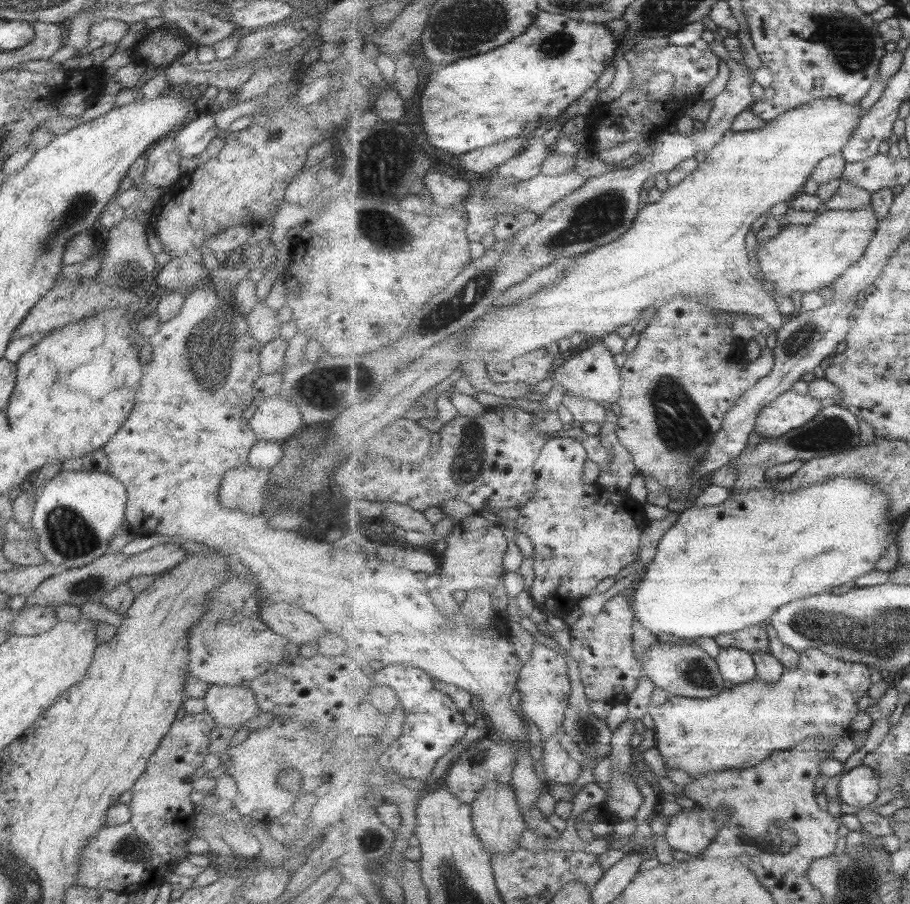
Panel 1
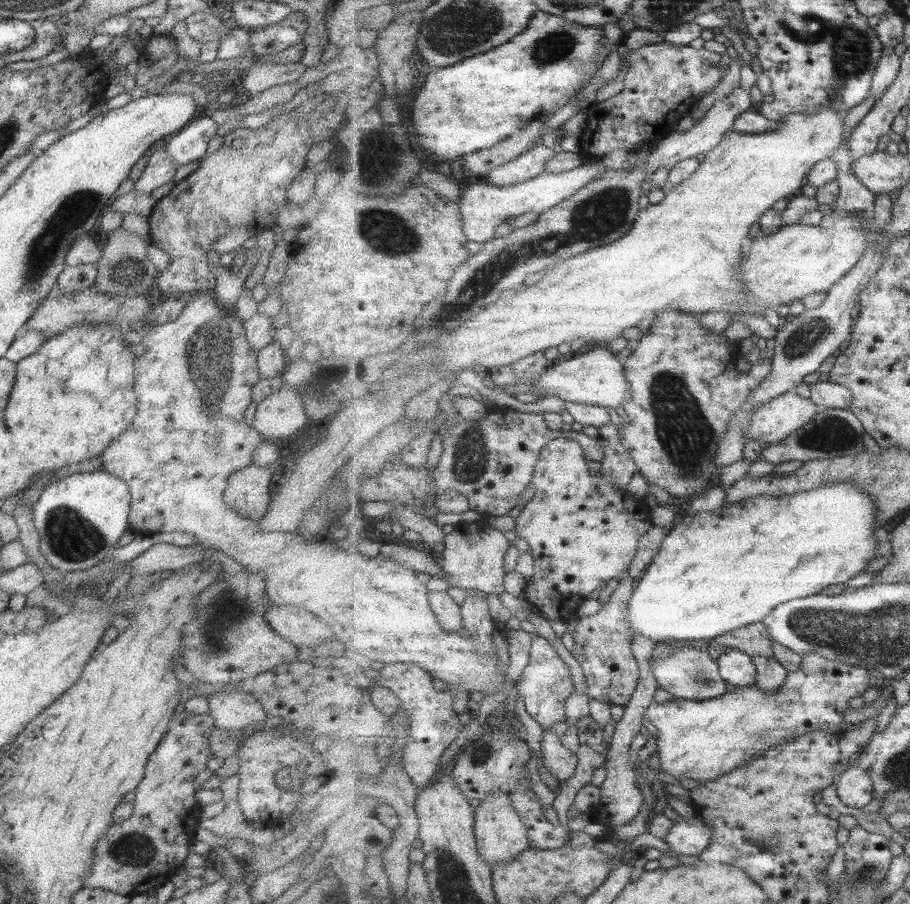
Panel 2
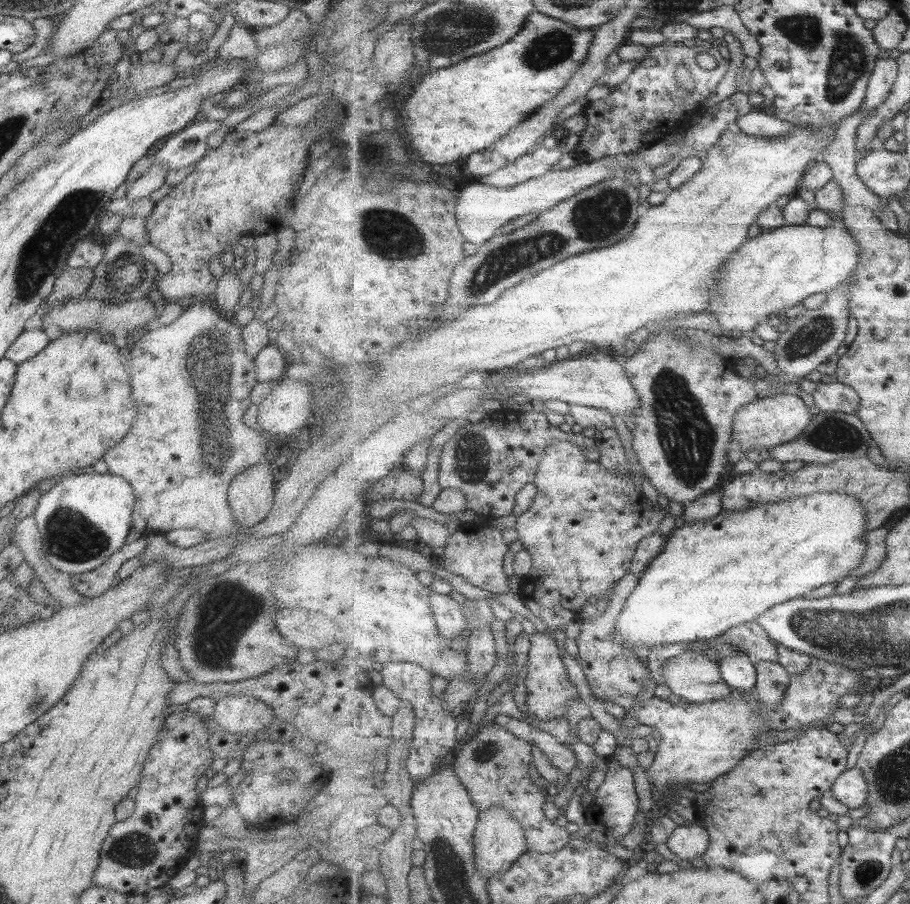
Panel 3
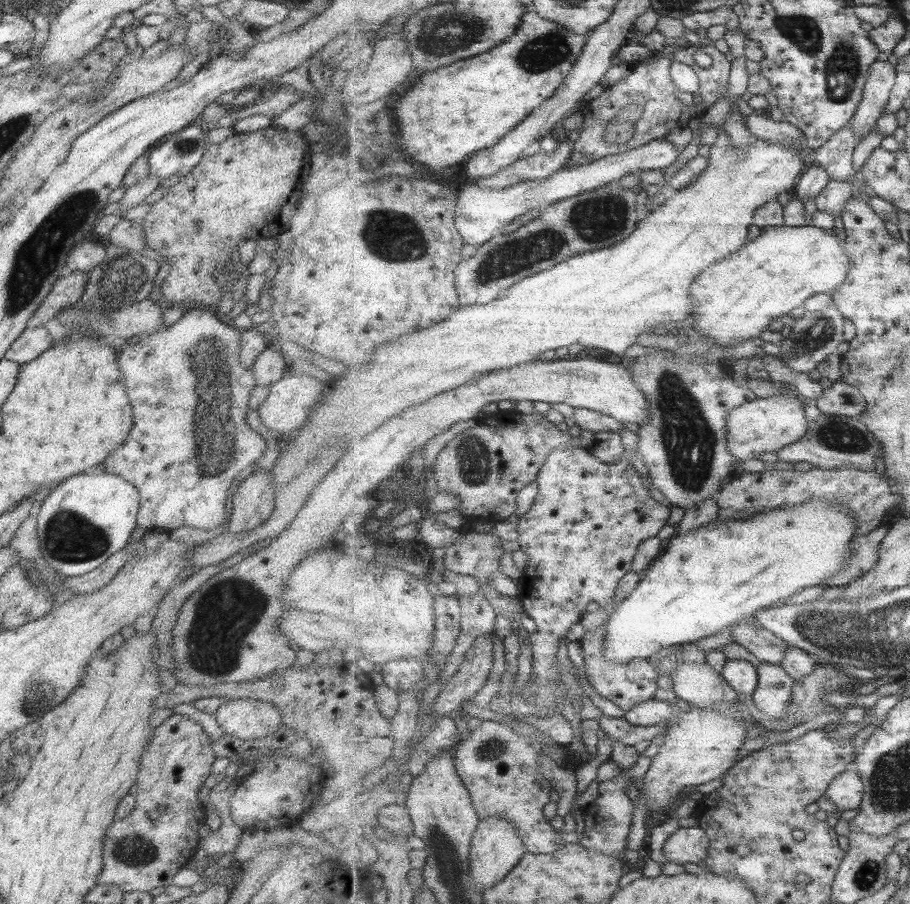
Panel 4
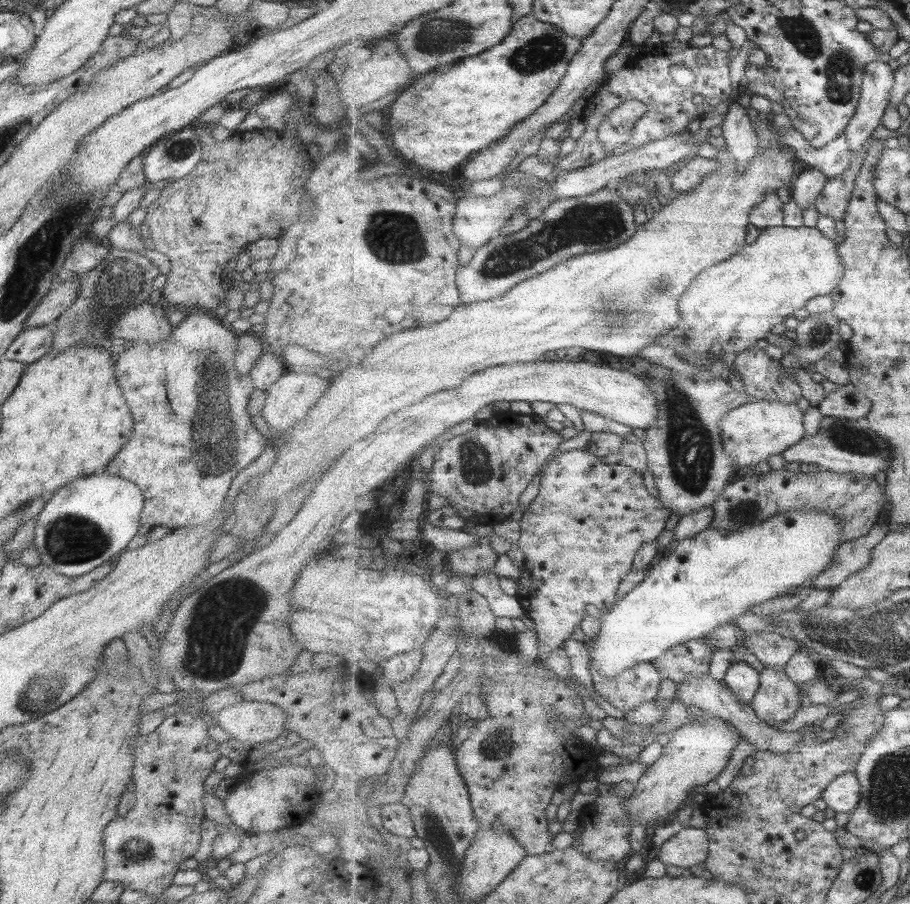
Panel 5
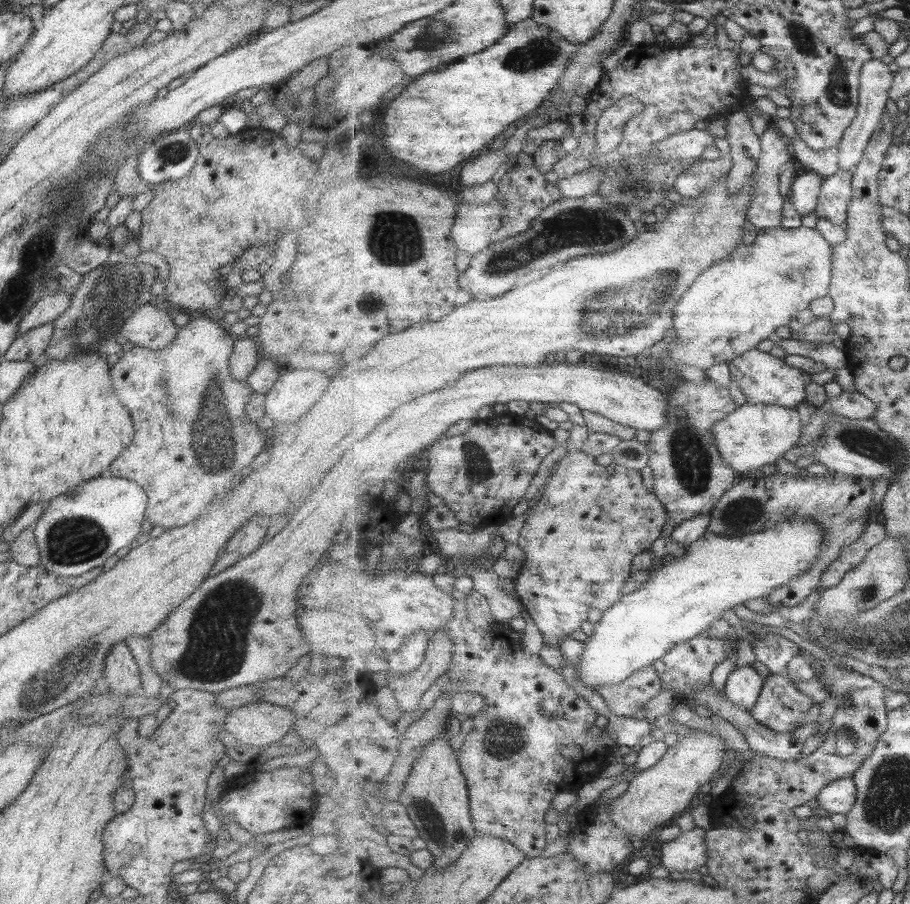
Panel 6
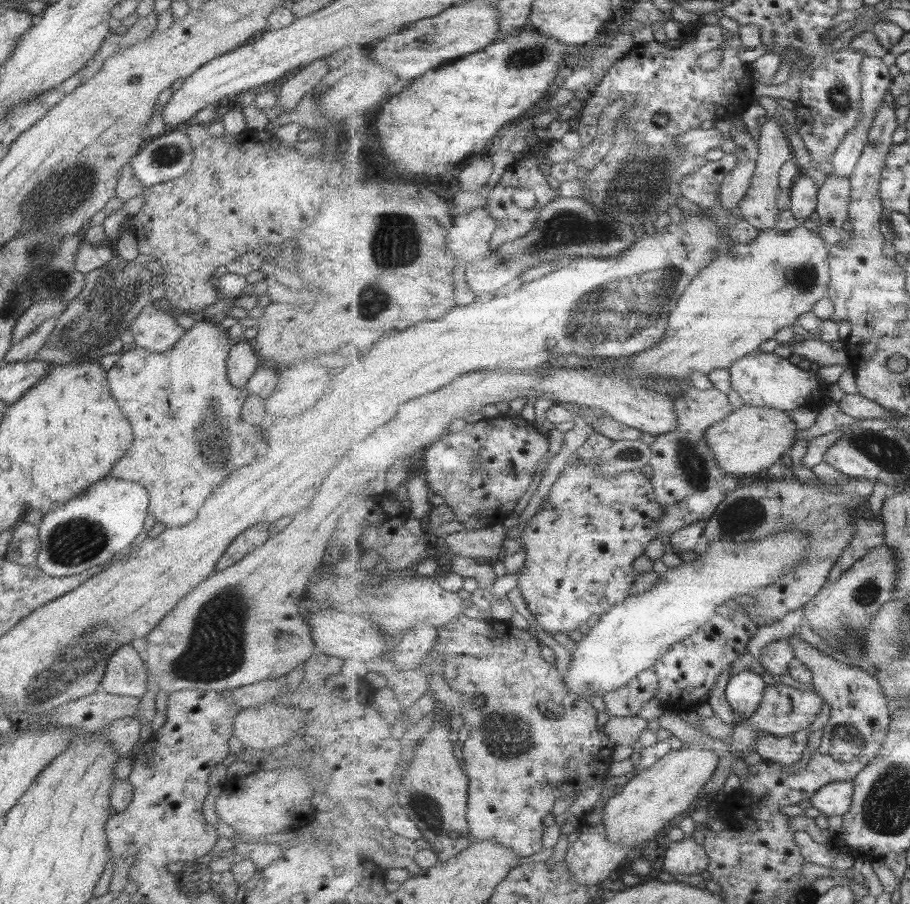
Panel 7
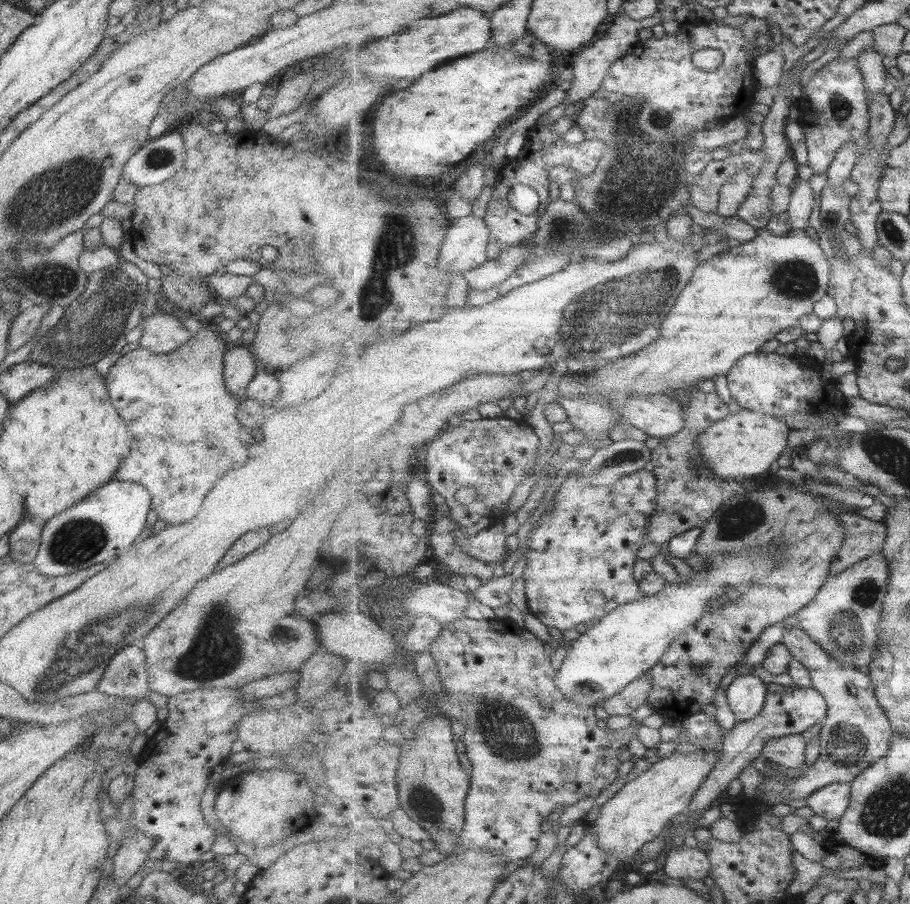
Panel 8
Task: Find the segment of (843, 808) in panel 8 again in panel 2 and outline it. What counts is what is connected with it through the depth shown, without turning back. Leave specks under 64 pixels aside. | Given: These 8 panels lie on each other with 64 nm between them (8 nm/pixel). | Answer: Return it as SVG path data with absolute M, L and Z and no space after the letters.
M858 765L841 774L836 784L841 800L849 807L866 808L877 794L873 774Z

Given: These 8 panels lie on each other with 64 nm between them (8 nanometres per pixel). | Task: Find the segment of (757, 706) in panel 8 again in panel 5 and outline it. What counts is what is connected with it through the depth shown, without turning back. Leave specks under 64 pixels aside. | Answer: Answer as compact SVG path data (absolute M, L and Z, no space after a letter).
M742 660L731 666L725 681L735 690L738 698L749 705L753 704L762 684L761 673Z

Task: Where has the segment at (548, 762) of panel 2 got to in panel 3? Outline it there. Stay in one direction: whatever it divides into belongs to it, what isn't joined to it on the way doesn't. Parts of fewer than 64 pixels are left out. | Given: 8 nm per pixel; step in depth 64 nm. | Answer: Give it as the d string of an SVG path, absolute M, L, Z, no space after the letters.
M512 718L505 728L518 738L536 743L549 757L551 764L569 776L579 765L579 758L574 750L564 744L555 734L546 731L536 731L526 721Z

